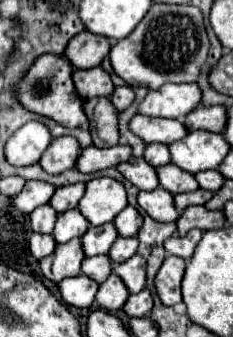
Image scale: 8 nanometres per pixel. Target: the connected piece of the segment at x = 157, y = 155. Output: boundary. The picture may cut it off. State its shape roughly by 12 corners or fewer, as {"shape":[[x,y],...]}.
{"shape":[[147,144],[143,158],[157,168],[171,162],[169,146]]}

